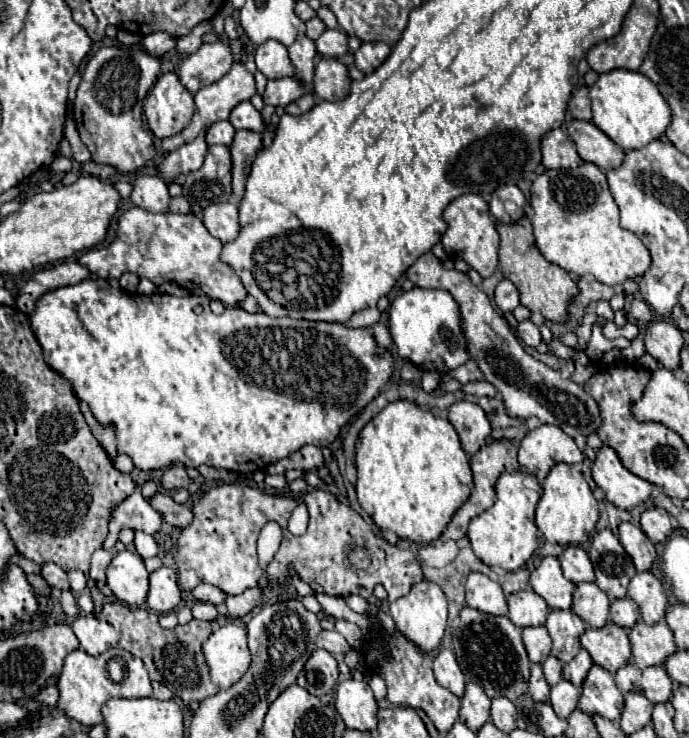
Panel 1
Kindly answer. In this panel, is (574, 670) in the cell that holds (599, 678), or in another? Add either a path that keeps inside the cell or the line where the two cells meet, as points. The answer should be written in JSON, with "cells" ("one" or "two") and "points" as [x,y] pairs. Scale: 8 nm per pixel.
{"cells":"two","points":[[581,687],[583,686],[584,680],[586,679],[586,676],[588,675],[590,668],[592,668],[592,666],[594,665]]}

